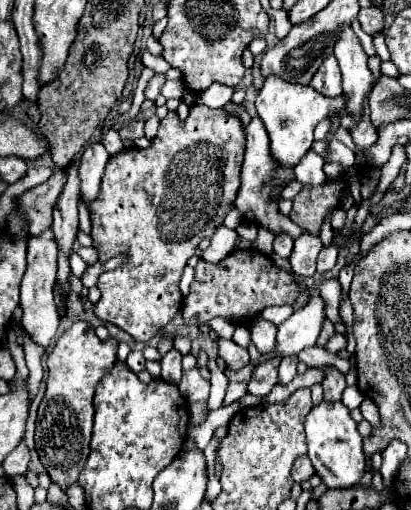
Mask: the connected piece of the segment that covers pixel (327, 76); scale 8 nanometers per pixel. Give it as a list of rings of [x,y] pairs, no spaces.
[[[330,54],[324,58],[324,64],[318,68],[314,78],[310,80],[310,86],[320,92],[320,94],[340,94],[342,92],[342,78],[340,78],[340,68],[336,62],[336,56]]]

